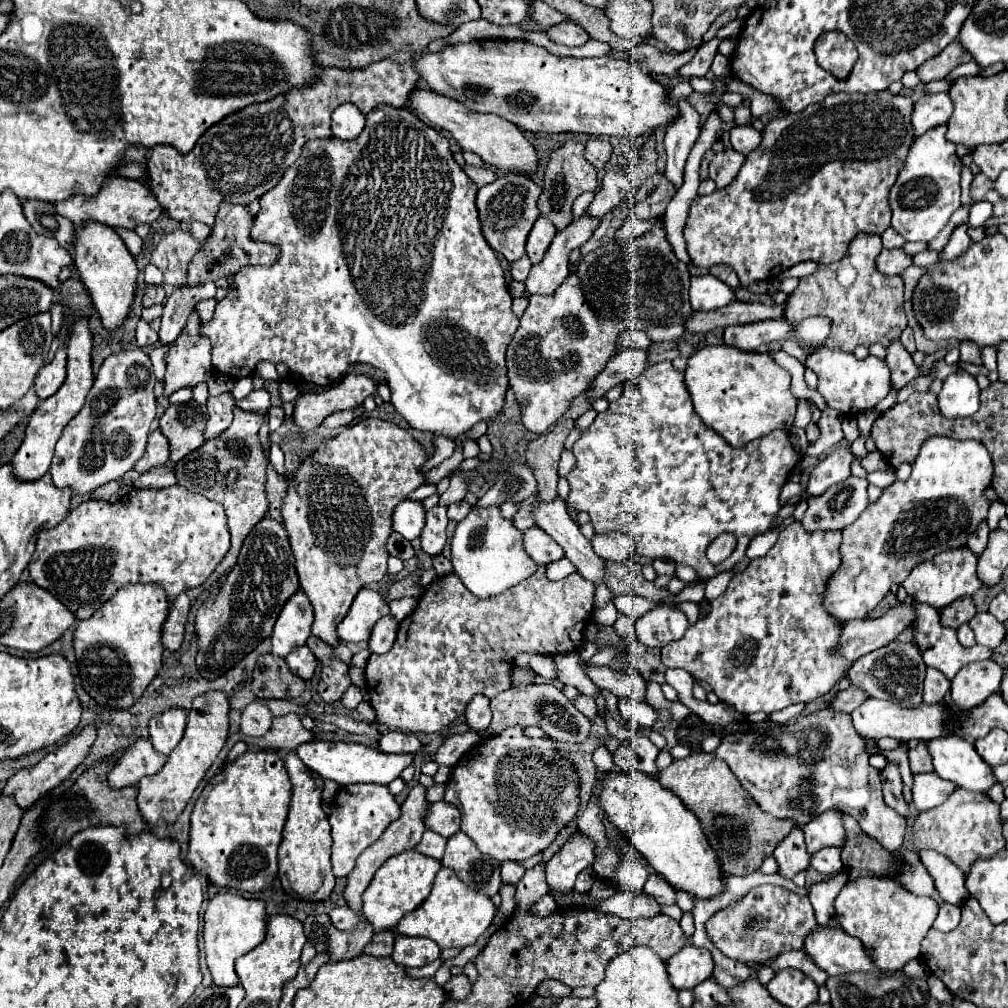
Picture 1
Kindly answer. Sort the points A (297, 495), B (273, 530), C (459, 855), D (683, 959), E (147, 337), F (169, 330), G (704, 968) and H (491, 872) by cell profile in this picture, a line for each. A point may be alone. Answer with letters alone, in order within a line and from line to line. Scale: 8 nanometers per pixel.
A
B
C H
D G
E
F

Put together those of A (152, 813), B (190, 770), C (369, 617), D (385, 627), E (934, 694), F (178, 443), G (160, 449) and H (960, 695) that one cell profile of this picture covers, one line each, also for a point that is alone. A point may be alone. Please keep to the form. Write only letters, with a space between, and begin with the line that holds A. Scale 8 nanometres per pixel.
A B
C
D
E
F
G
H

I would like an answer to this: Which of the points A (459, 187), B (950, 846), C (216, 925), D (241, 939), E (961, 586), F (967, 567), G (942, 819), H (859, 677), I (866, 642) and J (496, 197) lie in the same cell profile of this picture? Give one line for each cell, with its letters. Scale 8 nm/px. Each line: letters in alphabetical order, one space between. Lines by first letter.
A
B G
C D
E F
H
I
J

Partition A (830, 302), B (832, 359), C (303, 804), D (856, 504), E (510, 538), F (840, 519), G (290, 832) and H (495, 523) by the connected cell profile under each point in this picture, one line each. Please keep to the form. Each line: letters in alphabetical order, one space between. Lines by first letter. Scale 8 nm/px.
A
B
C G
D F
E H

